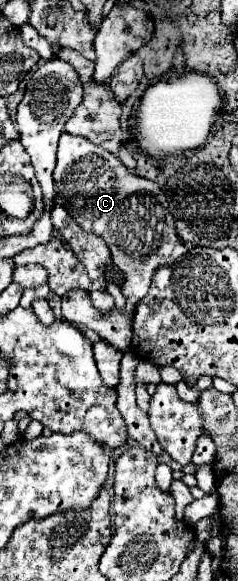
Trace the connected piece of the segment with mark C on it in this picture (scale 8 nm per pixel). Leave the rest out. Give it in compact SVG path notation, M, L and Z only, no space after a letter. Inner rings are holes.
M62 133L58 143L54 185L56 203L64 205L84 231L104 237L114 265L126 273L122 293L126 297L126 309L134 311L138 301L148 293L154 271L172 265L186 253L184 243L176 235L166 193L158 183L130 173L116 155L92 145L86 137L74 137L70 133Z

